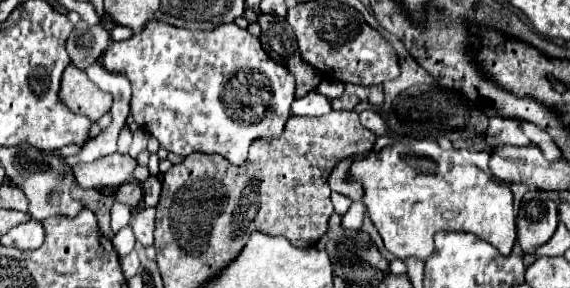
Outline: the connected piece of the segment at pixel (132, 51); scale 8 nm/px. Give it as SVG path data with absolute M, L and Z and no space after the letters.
M153 20L153 24L147 24L139 34L121 42L111 42L101 62L109 72L119 72L129 78L133 88L133 122L155 136L167 152L181 156L189 156L193 152L221 154L239 166L245 162L249 144L255 138L281 136L283 126L291 116L291 102L295 100L293 74L283 64L277 64L269 54L261 52L263 48L259 38L235 24L217 26L209 32L197 32Z

